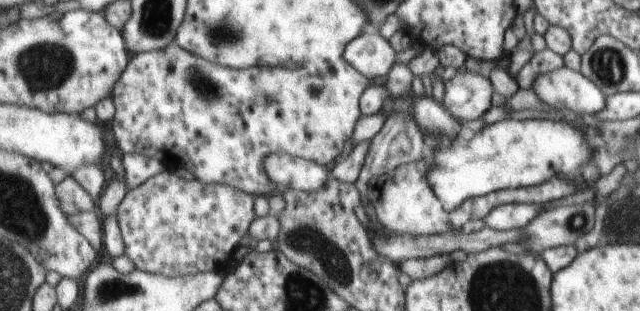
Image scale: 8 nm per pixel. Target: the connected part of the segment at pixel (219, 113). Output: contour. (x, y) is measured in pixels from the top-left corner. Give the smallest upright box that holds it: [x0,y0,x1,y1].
[110,42,374,198]

